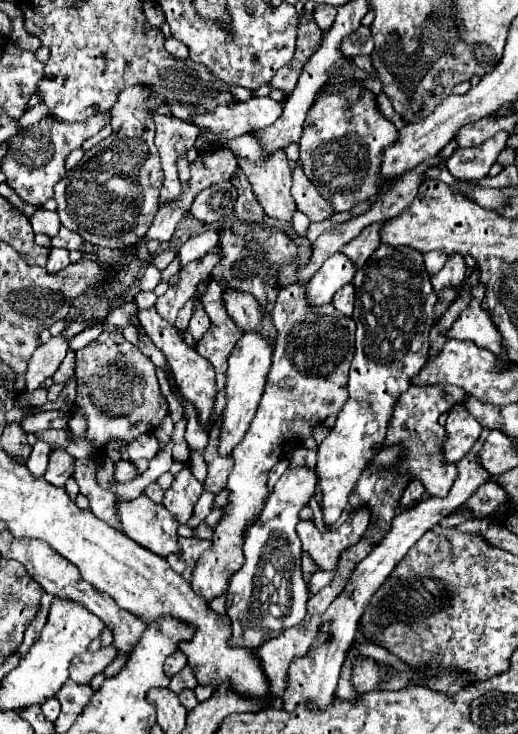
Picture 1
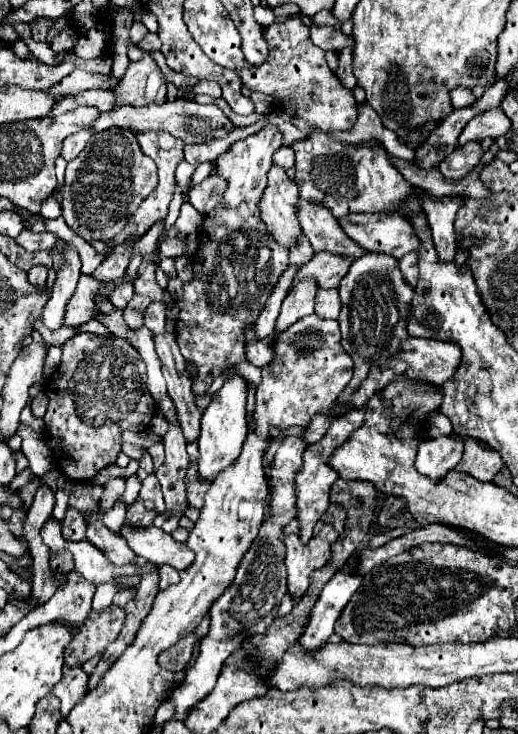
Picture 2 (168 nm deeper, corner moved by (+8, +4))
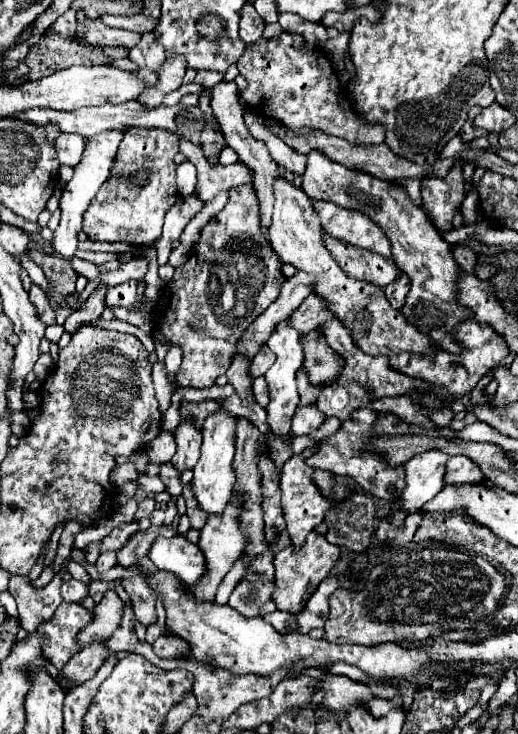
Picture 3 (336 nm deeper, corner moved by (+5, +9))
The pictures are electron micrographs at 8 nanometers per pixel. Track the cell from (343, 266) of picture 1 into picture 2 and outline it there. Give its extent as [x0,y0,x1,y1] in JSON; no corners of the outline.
[276,277,318,333]

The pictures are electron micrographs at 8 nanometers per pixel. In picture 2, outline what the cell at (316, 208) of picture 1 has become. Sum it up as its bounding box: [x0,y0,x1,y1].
[296,199,364,259]

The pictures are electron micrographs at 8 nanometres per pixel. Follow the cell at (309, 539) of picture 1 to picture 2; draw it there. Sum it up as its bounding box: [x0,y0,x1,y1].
[284,533,332,599]

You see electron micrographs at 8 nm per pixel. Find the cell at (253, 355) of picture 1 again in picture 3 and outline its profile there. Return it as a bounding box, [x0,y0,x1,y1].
[193,408,237,514]

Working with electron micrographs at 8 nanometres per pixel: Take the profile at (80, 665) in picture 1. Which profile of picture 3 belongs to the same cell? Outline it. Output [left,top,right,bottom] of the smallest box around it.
[77,590,123,646]

